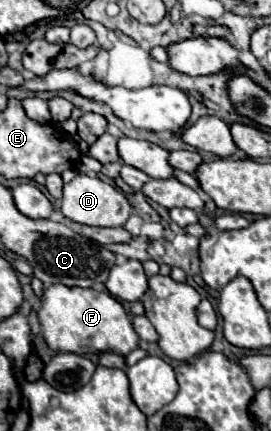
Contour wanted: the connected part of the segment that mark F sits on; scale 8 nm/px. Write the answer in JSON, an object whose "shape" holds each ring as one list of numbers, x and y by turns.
{"shape":[[53,284,43,288,43,296,39,300,41,306,37,308,37,318,43,328,43,338,51,350,73,354,117,352,127,356,139,346,139,336,135,334,125,308,109,292]]}

